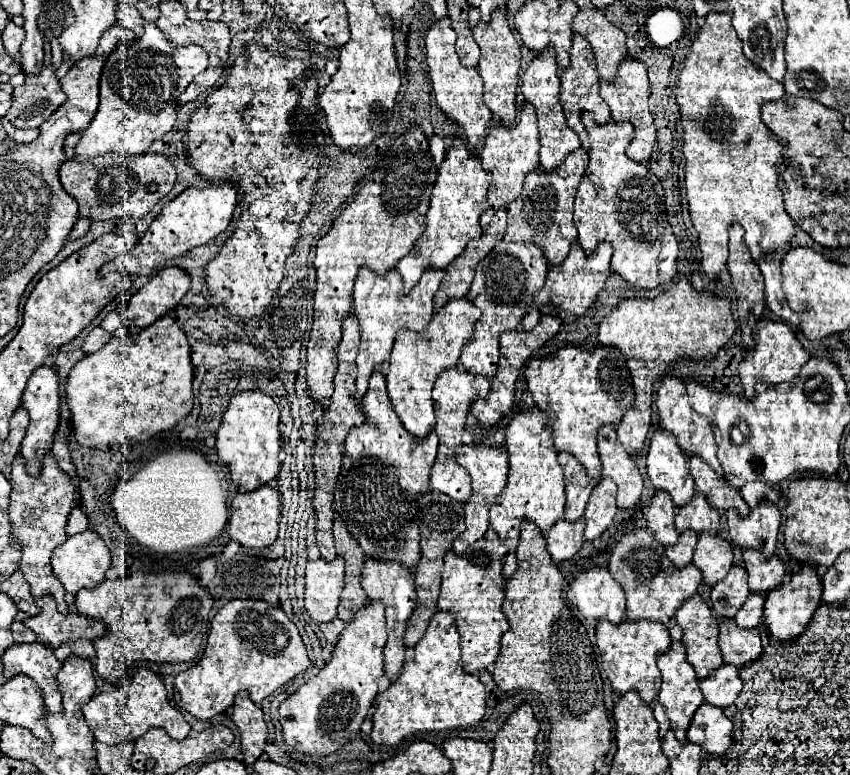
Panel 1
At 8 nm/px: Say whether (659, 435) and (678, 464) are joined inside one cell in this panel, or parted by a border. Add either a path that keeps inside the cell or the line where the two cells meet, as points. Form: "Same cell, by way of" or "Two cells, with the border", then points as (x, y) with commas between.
Same cell, by way of (673, 449)

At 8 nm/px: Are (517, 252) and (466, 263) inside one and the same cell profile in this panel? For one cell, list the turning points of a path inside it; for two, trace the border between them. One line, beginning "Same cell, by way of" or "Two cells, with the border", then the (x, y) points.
Two cells, with the border (466, 297), (474, 280), (476, 267), (484, 257), (488, 256), (494, 245), (499, 240), (503, 240)

